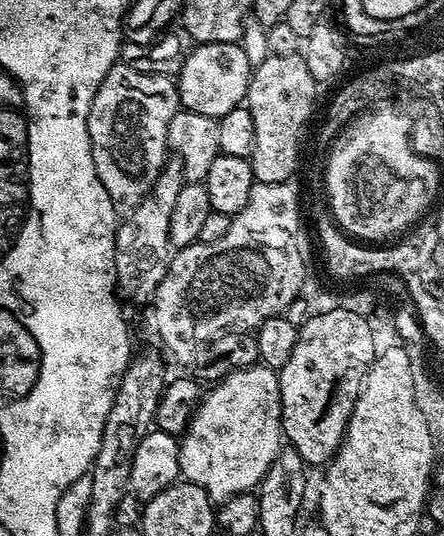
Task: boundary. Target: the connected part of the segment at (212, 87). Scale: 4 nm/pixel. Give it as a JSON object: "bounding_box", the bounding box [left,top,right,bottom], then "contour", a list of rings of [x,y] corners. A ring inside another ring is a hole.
{"bounding_box":[177,43,253,119],"contour":[[[200,43],[192,46],[177,76],[180,108],[214,119],[225,117],[229,109],[240,106],[246,100],[252,70],[253,60],[239,43]]]}

